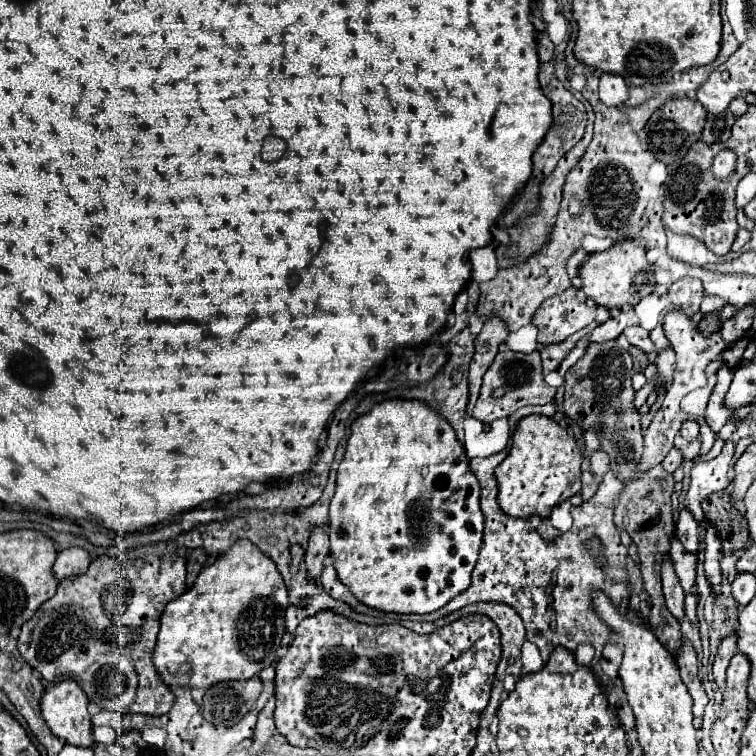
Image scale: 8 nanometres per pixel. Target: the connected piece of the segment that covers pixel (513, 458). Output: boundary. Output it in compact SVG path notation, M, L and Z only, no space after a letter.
M528 415L520 419L508 457L496 467L498 505L510 517L548 517L550 509L580 491L582 453L574 437L554 419L544 415Z

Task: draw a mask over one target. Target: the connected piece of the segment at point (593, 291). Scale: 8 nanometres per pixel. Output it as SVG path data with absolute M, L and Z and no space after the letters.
M620 241L612 247L588 255L588 259L580 265L578 277L582 281L580 291L592 299L596 305L602 305L606 309L612 307L624 307L624 305L636 305L642 297L650 295L656 281L652 265L646 261L646 245L644 241Z

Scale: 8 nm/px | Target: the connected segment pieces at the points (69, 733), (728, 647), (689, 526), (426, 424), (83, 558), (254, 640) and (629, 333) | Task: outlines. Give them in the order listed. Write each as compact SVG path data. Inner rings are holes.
M64 679L46 687L40 707L44 721L58 739L78 747L92 745L88 697L74 679Z
M730 633L728 637L722 639L716 659L714 659L714 679L720 689L724 689L724 685L726 685L726 669L730 665L730 659L736 655L736 651L738 651L736 649L736 633Z
M682 509L680 511L680 517L678 517L678 539L682 541L682 545L688 549L688 551L698 551L700 547L700 529L698 529L698 523L696 519L692 517L692 513L688 513L688 509Z
M392 399L392 401L382 401L382 403L374 405L368 413L360 415L352 425L352 435L348 439L344 459L338 467L336 495L330 503L330 523L328 523L330 525L330 553L342 557L342 559L334 561L340 581L356 595L356 599L360 603L380 609L380 611L432 613L432 611L444 607L464 589L468 589L472 569L478 561L478 553L480 553L480 545L482 545L482 531L484 531L484 517L482 517L478 499L480 499L480 487L478 487L474 473L470 471L470 461L468 461L464 447L460 445L452 425L448 425L448 421L444 421L444 417L436 417L436 413L432 413L432 409L428 409L428 403L424 403L424 401Z
M68 547L64 551L58 553L56 563L54 563L54 573L58 579L62 577L72 577L72 575L80 575L88 569L92 557L86 549L82 547Z
M240 539L236 541L222 557L218 557L212 565L204 567L200 571L200 575L196 577L194 585L190 589L186 589L186 593L182 593L180 597L176 597L176 601L170 601L162 613L160 619L160 633L158 633L158 643L154 649L154 665L156 669L160 669L160 677L170 685L188 685L188 687L210 687L218 681L228 681L228 679L250 679L254 675L258 675L264 667L270 667L276 661L276 649L282 643L282 635L284 635L284 613L288 607L288 589L280 577L280 571L276 569L276 563L262 553L256 545L252 545L252 541L248 539Z
M628 327L624 329L624 337L628 339L630 345L646 351L646 353L652 353L654 351L654 343L650 343L650 333L644 329L644 327Z

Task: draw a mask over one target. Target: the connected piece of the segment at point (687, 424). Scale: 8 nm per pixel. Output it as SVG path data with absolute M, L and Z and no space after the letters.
M684 421L682 429L680 429L680 435L682 435L686 441L698 439L698 423L696 423L696 421Z

